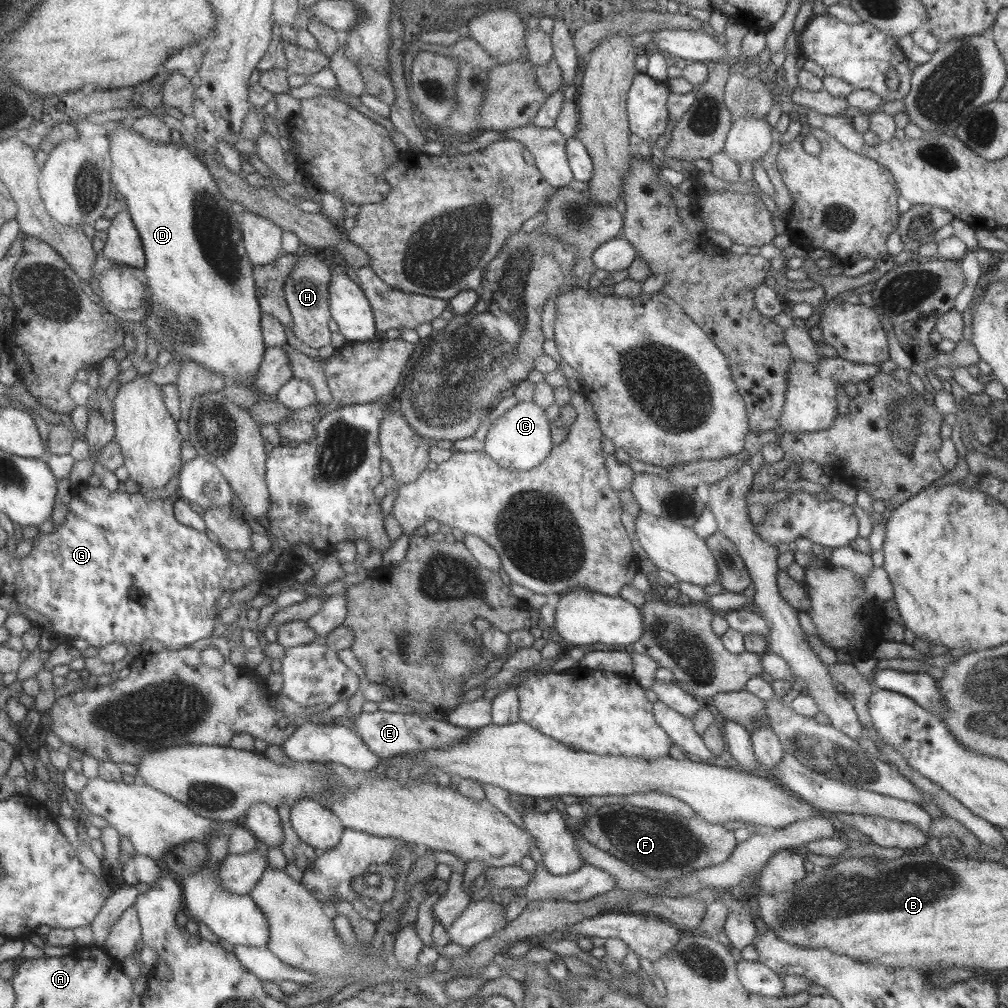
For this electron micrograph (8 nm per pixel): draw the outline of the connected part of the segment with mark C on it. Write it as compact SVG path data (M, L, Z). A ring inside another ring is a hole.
M517 402L503 416L494 420L487 429L483 442L483 450L493 462L507 471L531 470L549 456L553 446L544 409L533 402Z

